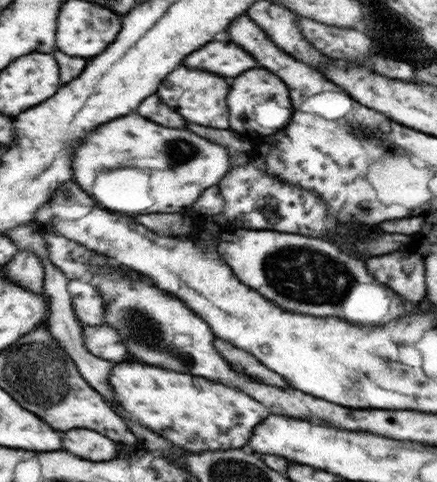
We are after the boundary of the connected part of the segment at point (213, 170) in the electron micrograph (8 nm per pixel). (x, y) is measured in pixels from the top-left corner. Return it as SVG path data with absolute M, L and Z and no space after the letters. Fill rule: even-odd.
M139 112L129 114L99 126L86 135L86 140L74 147L74 180L88 193L102 171L123 168L139 168L153 175L157 171L173 171L179 183L169 185L169 201L153 203L149 214L179 214L190 209L199 194L211 185L222 181L229 169L230 159L226 147L215 145L209 139L188 129L175 129L155 123Z

